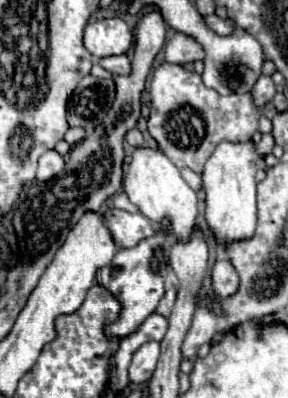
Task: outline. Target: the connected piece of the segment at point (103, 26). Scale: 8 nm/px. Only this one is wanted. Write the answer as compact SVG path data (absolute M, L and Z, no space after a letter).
M104 18L90 22L84 28L84 46L94 58L126 54L132 48L134 36L122 18Z

